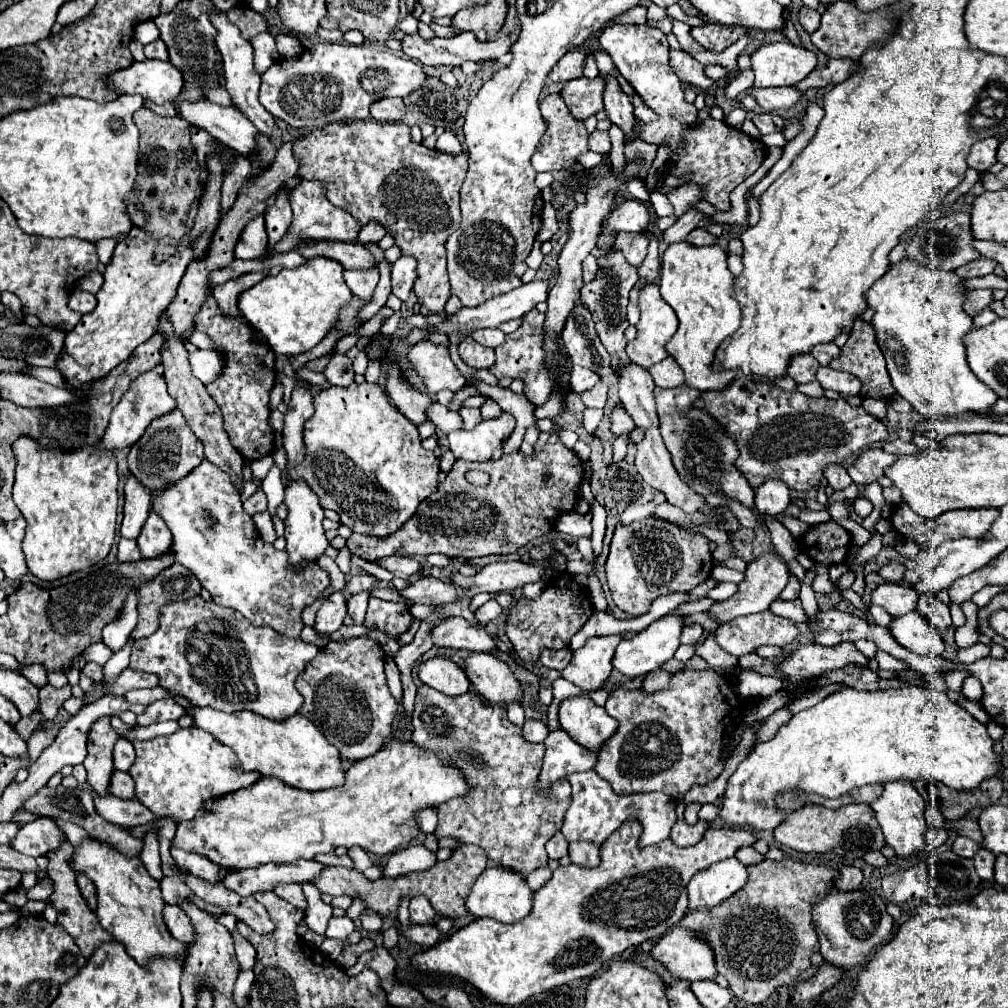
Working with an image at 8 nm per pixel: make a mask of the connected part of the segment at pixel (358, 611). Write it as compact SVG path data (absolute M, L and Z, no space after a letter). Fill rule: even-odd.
M358 593L358 595L348 595L348 615L354 619L354 623L364 623L364 615L368 609L368 597L370 593Z

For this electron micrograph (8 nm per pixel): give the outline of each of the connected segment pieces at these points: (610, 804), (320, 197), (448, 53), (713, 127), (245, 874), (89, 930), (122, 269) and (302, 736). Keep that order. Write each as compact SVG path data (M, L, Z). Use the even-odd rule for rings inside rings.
M584 771L568 777L572 785L572 803L564 815L562 835L566 841L592 841L602 845L628 817L636 817L644 831L640 837L640 845L648 847L670 837L670 829L676 823L676 803L672 797L662 793L632 793L632 795L616 795L612 787L596 775L596 771Z
M292 177L292 179L286 179L284 181L284 187L282 187L286 193L288 193L288 199L290 199L290 207L294 211L294 221L286 233L286 237L276 245L276 251L282 253L282 251L292 251L294 247L298 247L300 243L306 243L306 241L320 241L320 239L336 239L336 241L350 241L350 243L358 243L356 241L356 235L360 231L360 223L350 215L346 213L344 209L338 209L334 207L326 195L324 195L324 187L322 183L312 183L312 181L304 181L304 179L298 179L298 177Z
M412 33L412 35L404 35L404 39L400 41L402 45L402 53L416 61L416 63L422 63L422 65L432 65L432 67L440 67L440 65L446 65L446 67L458 67L466 61L484 61L484 59L500 59L502 55L510 53L512 49L512 41L510 37L502 37L502 39L494 39L494 41L488 41L488 43L480 43L472 33L460 33L456 37L450 37L450 39L422 39L418 33Z
M610 25L600 33L602 49L612 57L620 75L658 115L658 121L638 127L638 137L656 147L668 145L674 167L668 171L674 177L686 177L702 187L702 201L708 201L718 211L730 211L730 191L750 177L766 157L766 145L746 135L740 129L728 127L724 121L698 121L694 105L684 101L680 79L668 65L668 41L660 29L650 25Z
M296 861L296 863L268 863L258 869L232 871L222 877L226 889L248 897L256 891L272 891L278 883L304 883L312 881L320 871L322 863L318 861Z
M62 839L62 841L60 841L60 847L58 847L56 851L48 851L48 853L46 853L46 857L50 859L46 873L48 873L48 879L50 879L52 885L54 885L54 893L50 895L50 905L52 905L52 907L56 909L56 913L58 913L58 923L68 931L68 935L72 935L72 939L74 939L74 943L80 947L82 955L84 955L84 957L90 957L90 955L94 953L94 949L96 949L100 943L112 941L114 937L112 937L108 931L104 931L104 927L100 927L100 921L98 921L96 913L90 911L90 907L86 905L84 897L80 895L80 889L78 889L78 885L76 885L76 873L70 869L72 851L74 851L74 847L70 845L70 841L68 841L68 839Z
M132 227L132 231L116 245L112 263L108 263L104 271L104 285L96 293L96 309L82 315L80 323L66 333L64 351L60 351L56 369L64 375L70 389L80 389L84 383L98 381L108 371L124 363L140 343L156 333L160 313L174 299L176 287L192 259L190 239L188 235L184 235L176 255L156 265L156 243L148 237L150 235L142 229Z
M172 697L184 709L194 711L196 727L210 731L220 743L232 747L244 767L244 771L258 771L262 777L278 777L290 787L304 791L320 791L344 785L346 769L342 767L340 753L334 745L328 745L322 731L304 715L296 713L284 721L270 721L252 711L220 713L208 707L192 707L184 697Z

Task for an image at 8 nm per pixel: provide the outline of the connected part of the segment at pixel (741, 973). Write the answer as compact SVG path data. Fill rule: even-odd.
M766 859L750 865L748 873L748 885L720 907L688 911L680 923L712 947L716 971L728 979L734 997L746 1003L762 1003L778 987L792 985L810 967L810 955L820 949L818 935L812 931L810 901L822 899L834 887L836 871L792 859Z

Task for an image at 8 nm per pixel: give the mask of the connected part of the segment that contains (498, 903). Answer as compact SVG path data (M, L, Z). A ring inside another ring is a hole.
M490 867L486 869L476 883L472 885L472 893L466 897L466 911L472 917L492 917L500 923L516 923L524 919L532 909L532 895L534 891L528 887L524 875L516 875L506 867Z

